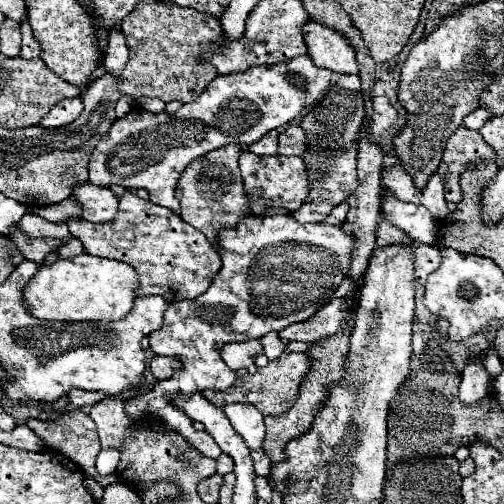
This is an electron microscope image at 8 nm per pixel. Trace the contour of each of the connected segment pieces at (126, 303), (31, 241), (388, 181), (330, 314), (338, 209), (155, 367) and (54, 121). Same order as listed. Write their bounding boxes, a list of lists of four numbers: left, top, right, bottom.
[[23,254,137,320],[9,226,69,264],[381,164,421,202],[279,298,349,342],[323,202,349,226],[149,356,181,380],[41,98,83,128]]

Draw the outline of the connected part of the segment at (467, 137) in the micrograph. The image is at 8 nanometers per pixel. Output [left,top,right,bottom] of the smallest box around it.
[437,126,497,202]

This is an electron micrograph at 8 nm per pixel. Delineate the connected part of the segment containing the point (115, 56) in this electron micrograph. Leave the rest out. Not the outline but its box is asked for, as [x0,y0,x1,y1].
[103,26,129,74]

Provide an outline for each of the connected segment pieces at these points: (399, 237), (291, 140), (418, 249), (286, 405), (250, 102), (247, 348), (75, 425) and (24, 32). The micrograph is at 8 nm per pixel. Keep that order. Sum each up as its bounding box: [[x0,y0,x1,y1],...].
[[377,218,411,246],[279,124,307,156],[413,242,441,284],[203,352,309,414],[89,56,331,214],[221,340,263,370],[27,416,119,488],[19,14,41,58]]

